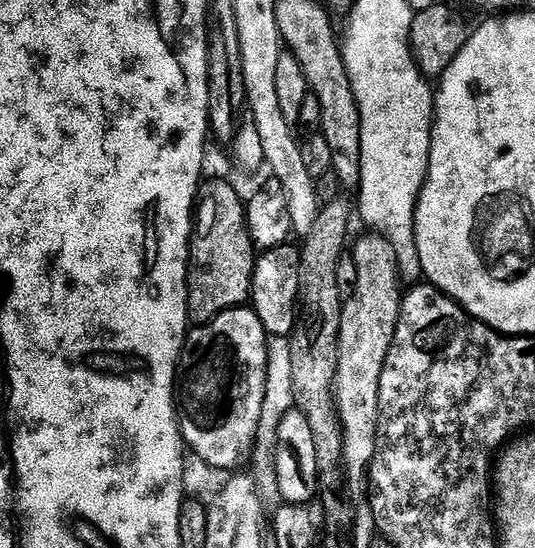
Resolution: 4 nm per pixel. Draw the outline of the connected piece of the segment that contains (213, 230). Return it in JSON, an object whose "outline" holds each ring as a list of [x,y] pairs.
{"outline":[[[220,182],[210,192],[212,208],[216,217],[208,228],[208,233],[200,240],[200,264],[204,267],[204,284],[208,287],[208,300],[216,310],[238,308],[249,303],[252,282],[258,267],[258,249],[253,244],[251,230],[248,229],[247,212],[240,216],[240,209],[246,206],[228,182]]]}

